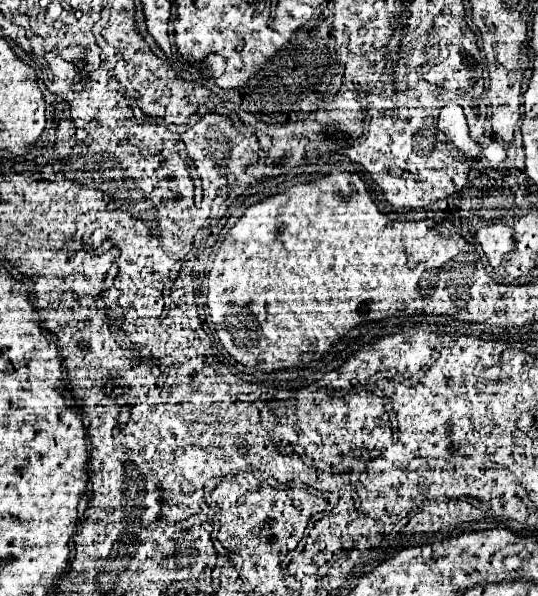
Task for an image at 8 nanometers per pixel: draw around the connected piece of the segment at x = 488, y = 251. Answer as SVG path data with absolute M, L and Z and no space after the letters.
M505 223L485 225L475 233L475 237L493 267L497 267L503 255L513 249L513 229Z

